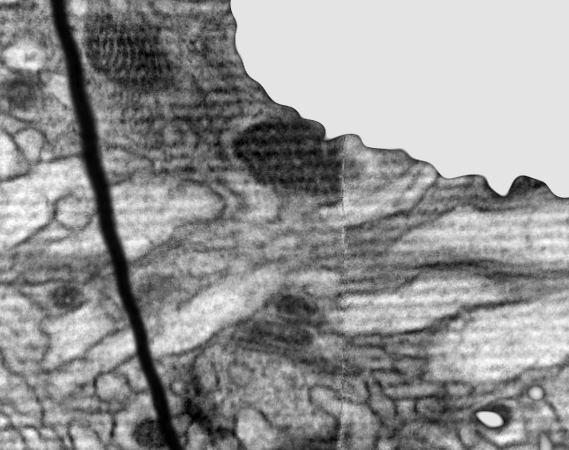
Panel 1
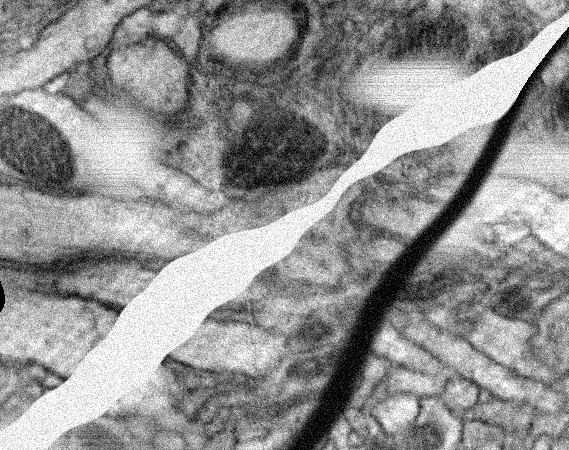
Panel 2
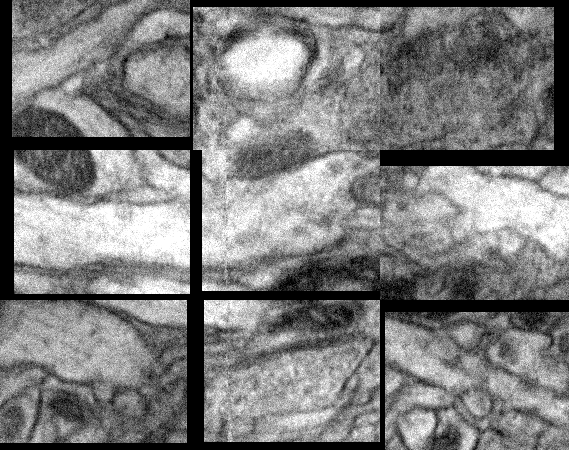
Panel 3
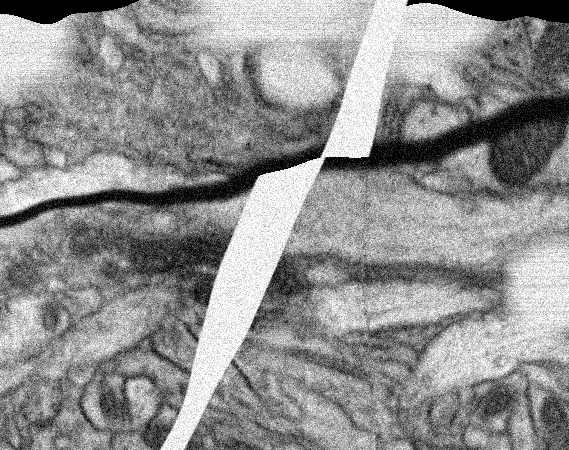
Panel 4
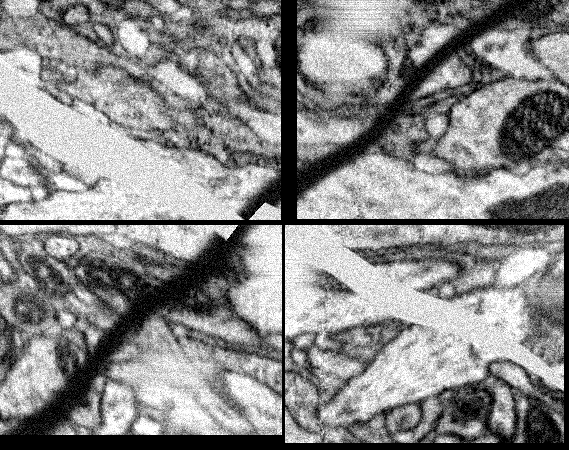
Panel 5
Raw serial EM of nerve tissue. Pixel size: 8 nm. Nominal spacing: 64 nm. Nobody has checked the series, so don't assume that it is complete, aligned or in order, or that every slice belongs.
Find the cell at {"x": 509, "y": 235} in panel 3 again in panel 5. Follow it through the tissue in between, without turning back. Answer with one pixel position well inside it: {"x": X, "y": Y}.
{"x": 59, "y": 247}

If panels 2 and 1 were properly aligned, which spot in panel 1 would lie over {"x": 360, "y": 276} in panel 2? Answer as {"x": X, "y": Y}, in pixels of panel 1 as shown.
{"x": 228, "y": 255}

